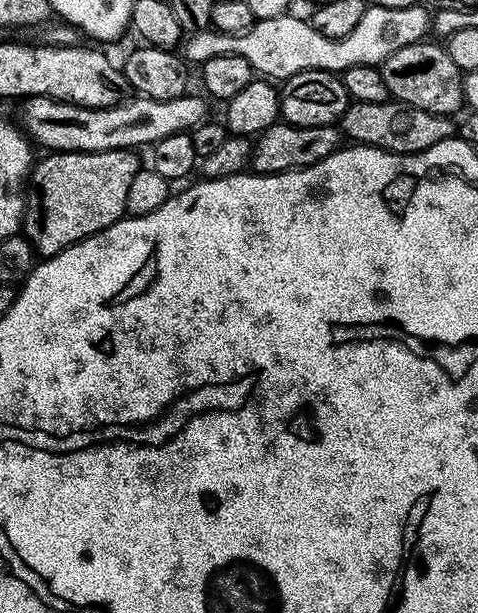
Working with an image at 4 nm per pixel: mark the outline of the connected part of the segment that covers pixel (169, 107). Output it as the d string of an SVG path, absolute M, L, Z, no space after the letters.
M183 94L178 100L132 96L106 108L86 108L75 102L59 102L53 98L25 98L18 122L29 139L37 147L45 146L43 149L48 152L110 152L140 146L148 148L171 134L191 131L193 126L209 117L209 103L203 97L195 98L194 94Z

